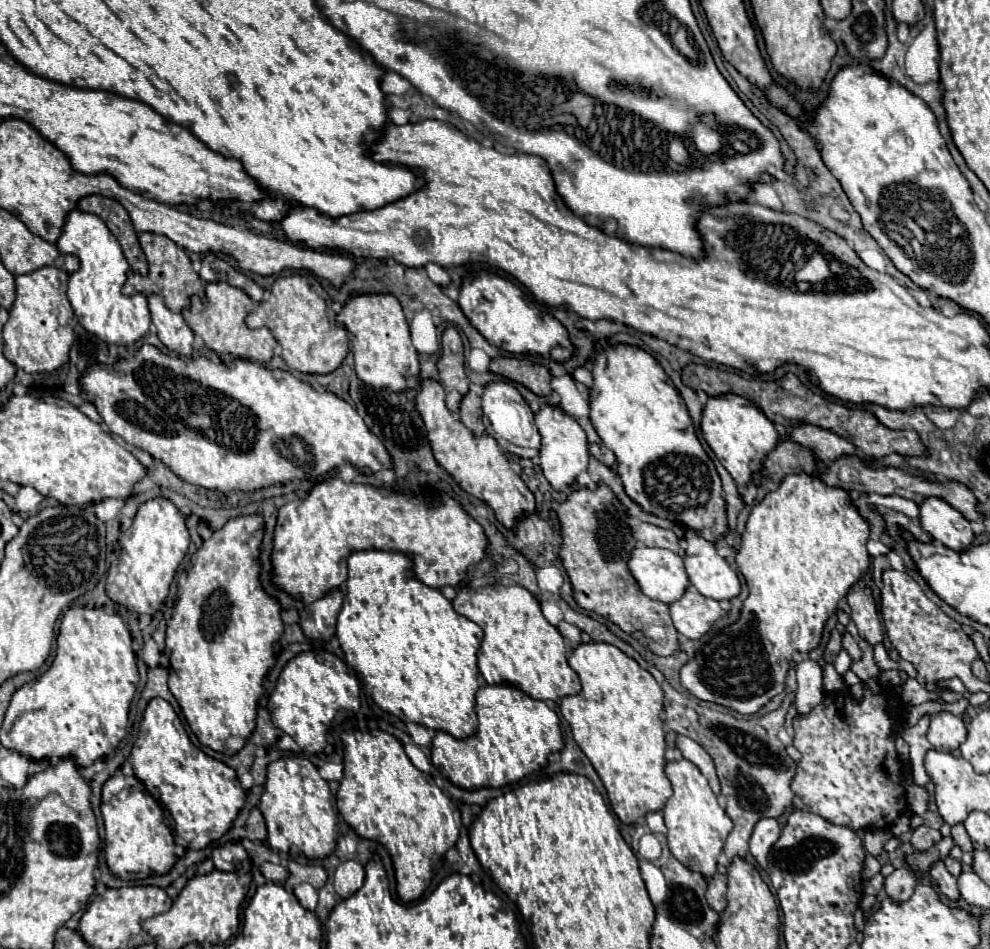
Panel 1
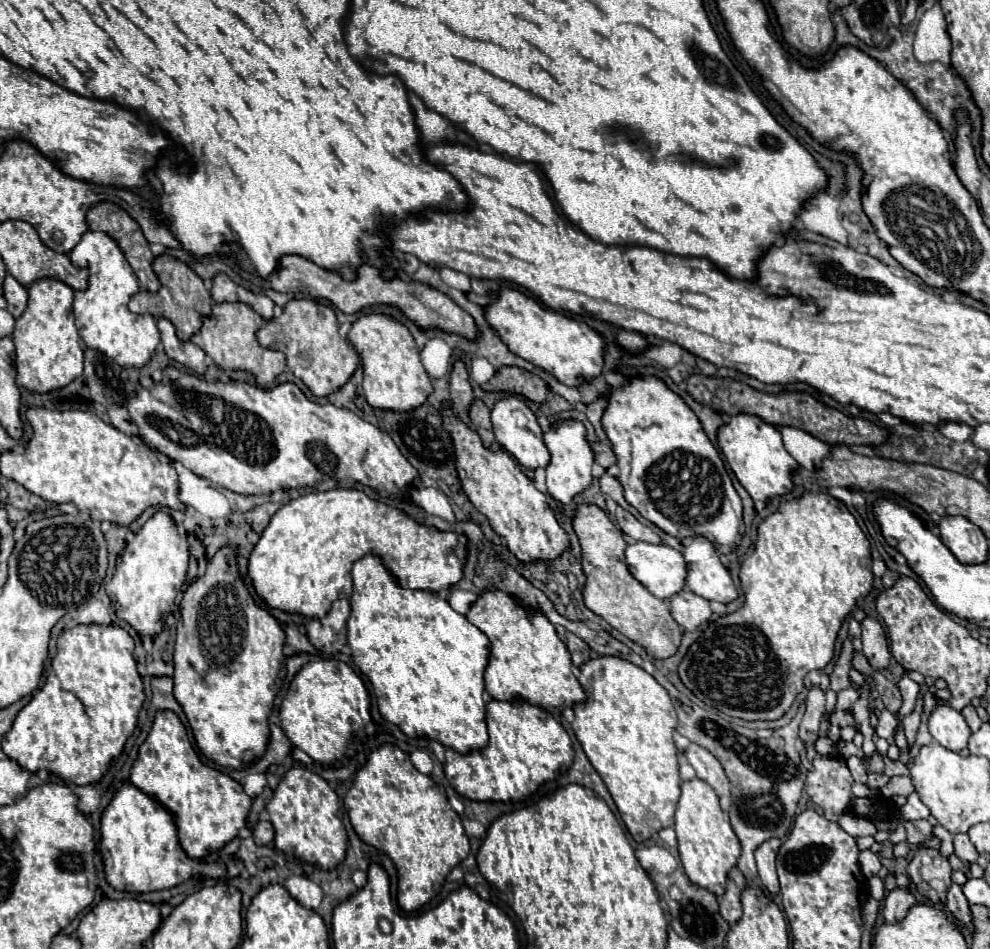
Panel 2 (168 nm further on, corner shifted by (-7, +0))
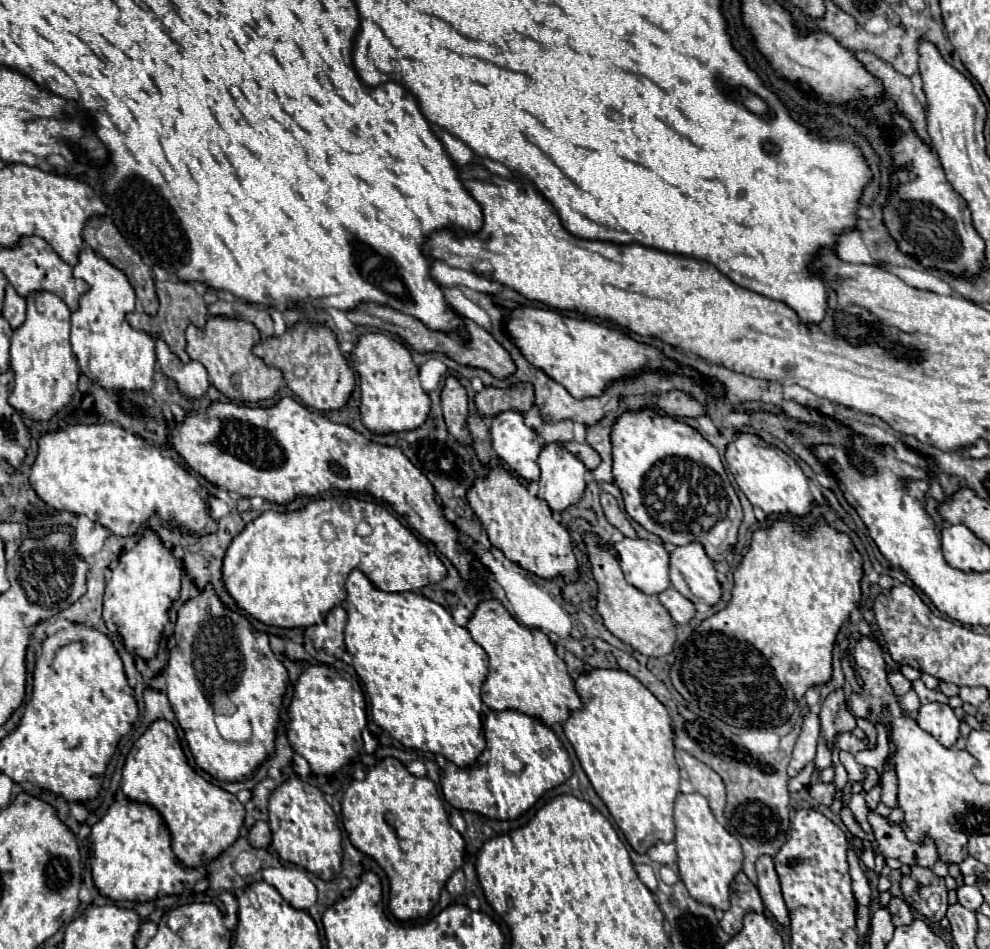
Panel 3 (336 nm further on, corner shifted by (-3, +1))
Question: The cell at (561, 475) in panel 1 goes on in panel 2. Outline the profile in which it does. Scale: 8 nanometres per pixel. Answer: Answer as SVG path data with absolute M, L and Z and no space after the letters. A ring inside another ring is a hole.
M561 421L555 423L547 433L545 433L545 445L551 453L551 461L545 469L547 473L547 493L557 499L559 503L571 503L573 497L581 491L585 491L593 477L591 477L591 467L593 467L593 453L591 447L585 439L585 427L579 421Z

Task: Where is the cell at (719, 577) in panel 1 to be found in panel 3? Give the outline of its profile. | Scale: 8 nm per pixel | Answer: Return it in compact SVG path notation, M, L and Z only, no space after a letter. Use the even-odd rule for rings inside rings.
M691 542L687 546L677 546L671 552L671 584L691 602L705 602L717 604L721 600L721 584L717 580L717 570L713 560L705 554L701 542Z

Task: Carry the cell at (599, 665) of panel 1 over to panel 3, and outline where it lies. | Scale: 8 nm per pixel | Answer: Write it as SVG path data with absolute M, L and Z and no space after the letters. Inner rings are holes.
M593 668L575 680L577 694L581 696L583 708L571 712L563 724L565 736L575 748L575 754L589 776L595 792L601 796L609 808L619 830L625 834L627 842L635 852L647 852L657 840L671 842L675 836L673 802L679 794L679 768L675 762L673 748L673 728L667 708L655 698L655 694L643 686L635 676L625 670L605 670Z

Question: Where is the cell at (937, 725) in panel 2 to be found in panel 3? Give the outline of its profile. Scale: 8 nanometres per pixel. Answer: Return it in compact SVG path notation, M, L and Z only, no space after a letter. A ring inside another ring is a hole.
M939 702L923 704L919 708L917 724L945 748L951 748L955 744L955 740L959 738L961 722L949 704L939 704Z

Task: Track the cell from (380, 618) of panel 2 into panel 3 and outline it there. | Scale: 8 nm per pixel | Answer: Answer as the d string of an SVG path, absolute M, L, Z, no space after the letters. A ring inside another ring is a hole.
M353 570L347 578L347 626L345 626L345 644L347 644L347 652L353 658L353 668L359 674L359 678L363 680L367 694L371 698L371 716L373 722L377 726L381 726L385 732L389 732L393 738L397 738L403 746L407 748L415 748L415 750L423 750L423 752L433 752L433 754L443 754L449 762L457 764L457 766L471 766L477 760L477 754L481 754L485 750L485 734L483 734L483 700L481 700L481 686L483 680L489 672L489 658L487 652L471 638L469 630L463 626L457 626L455 620L451 618L451 614L437 602L427 600L421 594L415 592L383 592L379 588L375 588L371 584L371 580L361 572L361 570Z

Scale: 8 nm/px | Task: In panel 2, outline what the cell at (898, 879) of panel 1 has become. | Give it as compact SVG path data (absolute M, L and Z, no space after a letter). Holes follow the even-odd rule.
M899 887L889 891L889 895L883 899L885 923L899 923L907 915L911 905L915 905L915 897L911 895L911 891L903 891Z

